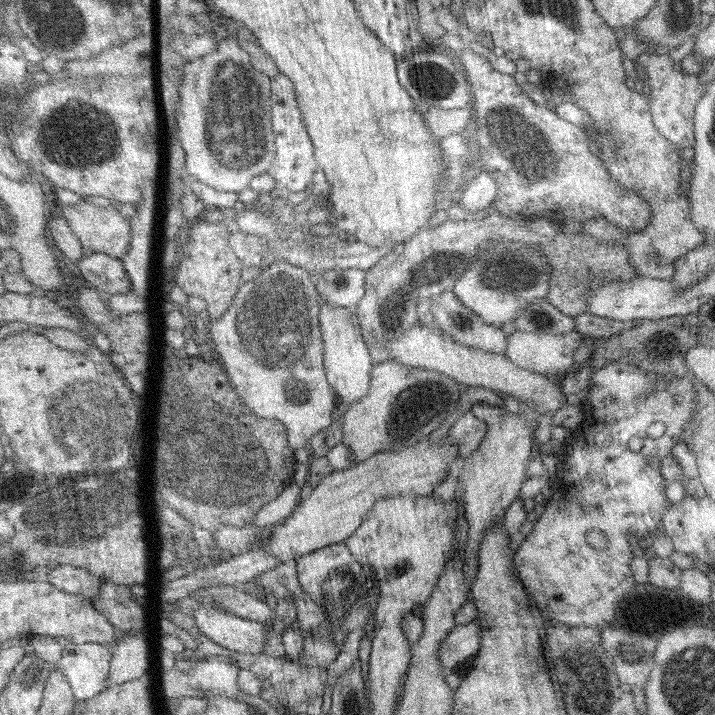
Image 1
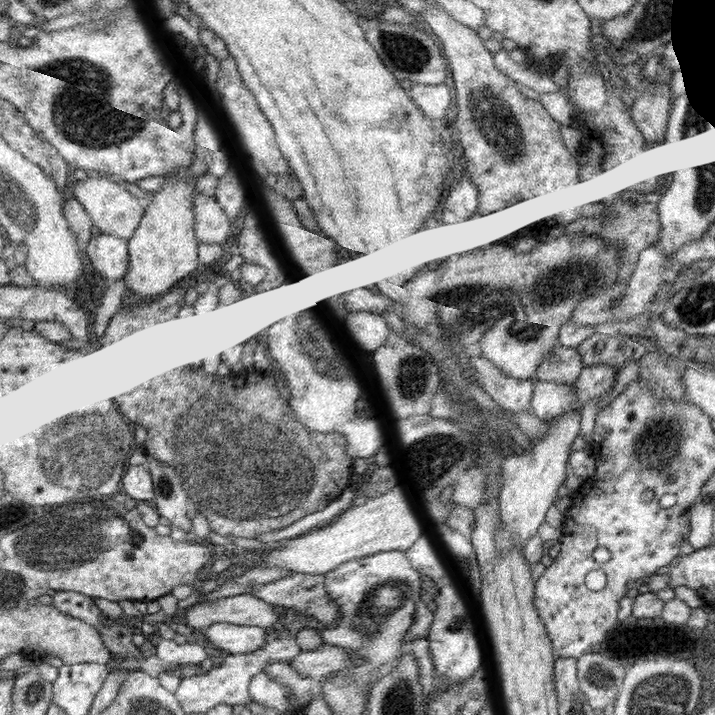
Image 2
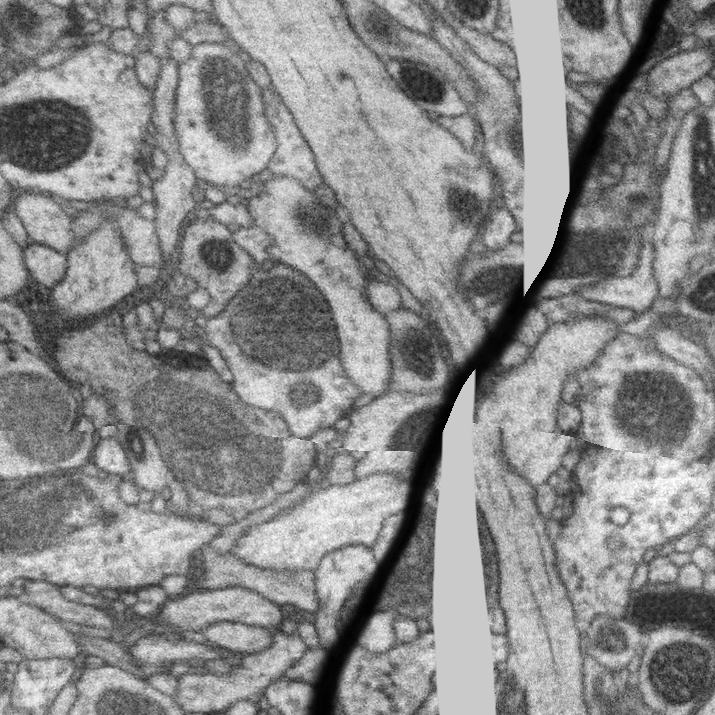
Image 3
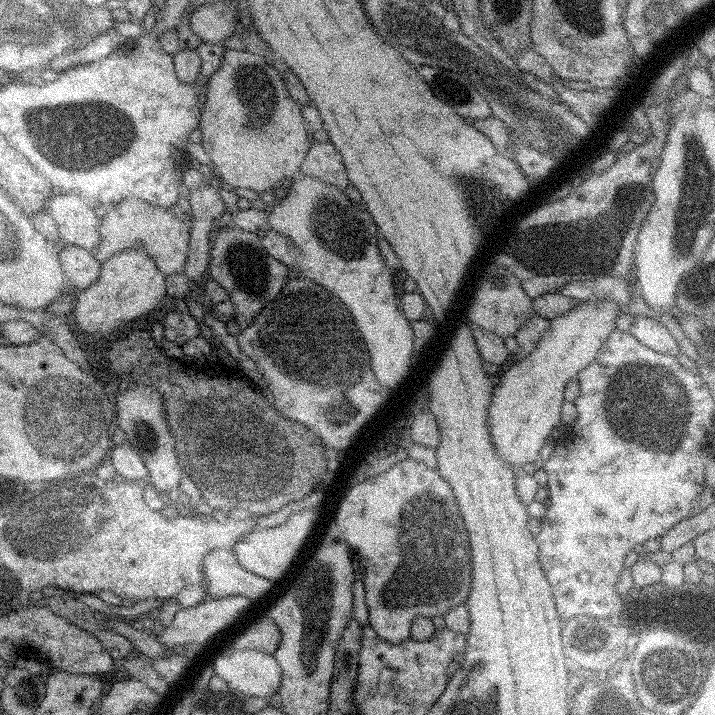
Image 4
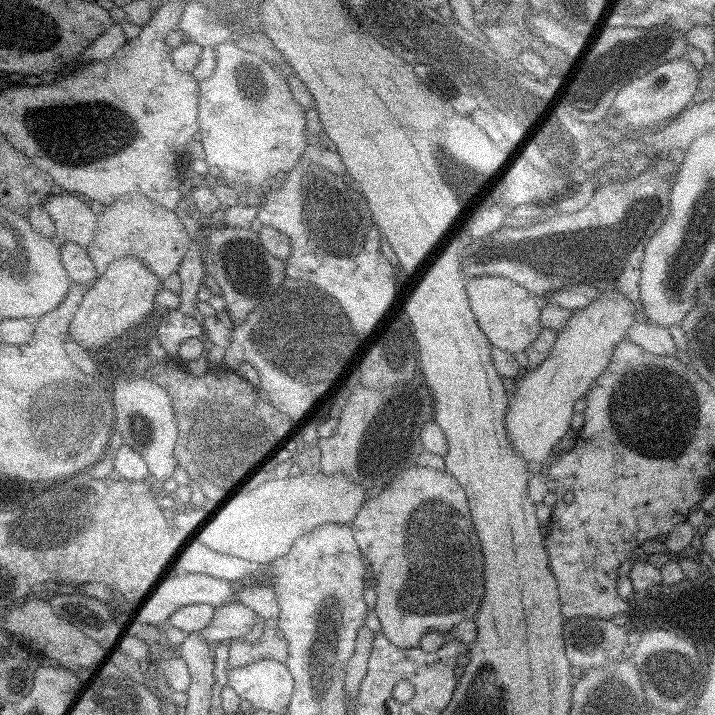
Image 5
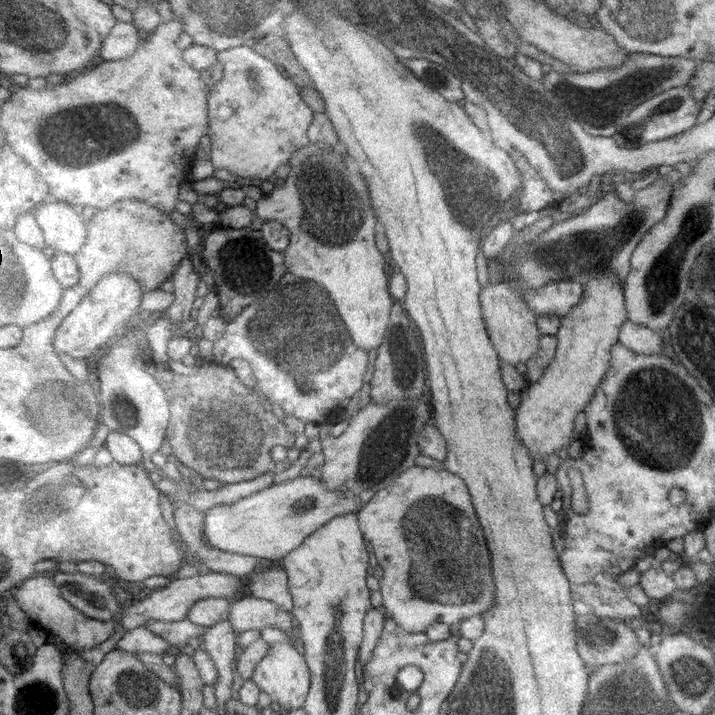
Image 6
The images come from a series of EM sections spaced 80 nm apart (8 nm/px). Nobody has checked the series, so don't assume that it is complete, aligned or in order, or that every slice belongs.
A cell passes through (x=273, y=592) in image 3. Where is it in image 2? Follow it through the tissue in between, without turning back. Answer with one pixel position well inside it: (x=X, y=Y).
(x=301, y=592)

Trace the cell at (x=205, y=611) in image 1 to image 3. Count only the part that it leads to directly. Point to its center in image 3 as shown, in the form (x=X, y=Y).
(x=232, y=637)

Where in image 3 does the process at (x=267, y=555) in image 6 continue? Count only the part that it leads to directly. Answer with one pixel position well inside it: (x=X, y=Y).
(x=334, y=518)

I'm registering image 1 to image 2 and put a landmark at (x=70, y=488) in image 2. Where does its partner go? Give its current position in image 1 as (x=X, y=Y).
(x=82, y=456)

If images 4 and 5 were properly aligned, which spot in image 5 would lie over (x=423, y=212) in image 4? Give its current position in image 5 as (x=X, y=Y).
(x=419, y=208)

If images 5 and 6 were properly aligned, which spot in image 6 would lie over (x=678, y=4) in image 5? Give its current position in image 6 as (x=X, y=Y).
(x=696, y=30)

